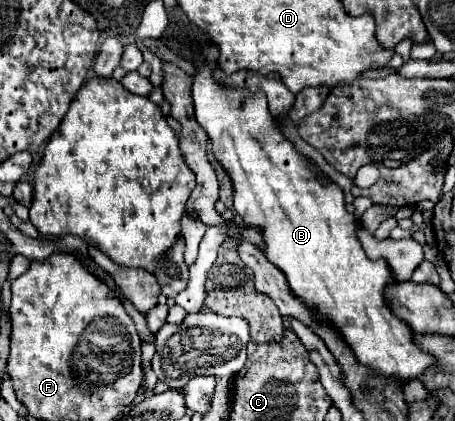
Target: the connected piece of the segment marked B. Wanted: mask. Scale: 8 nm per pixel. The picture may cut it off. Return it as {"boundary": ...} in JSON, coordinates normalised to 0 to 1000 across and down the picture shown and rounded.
{"boundary":[[[457,107],[448,121],[448,154],[431,169],[422,188],[422,235],[431,259],[431,287],[448,302],[466,335],[466,359],[475,378],[492,392],[514,435],[514,496],[536,534],[576,544],[585,596],[580,606],[598,620],[642,677],[642,691],[655,710],[690,734],[699,753],[730,762],[738,781],[747,781],[760,815],[774,824],[782,853],[791,862],[813,867],[822,886],[840,886],[853,895],[870,895],[875,905],[892,905],[905,895],[923,895],[945,867],[949,848],[927,838],[910,810],[905,786],[888,762],[879,762],[853,734],[840,691],[857,677],[862,648],[857,634],[835,620],[813,620],[782,563],[782,520],[756,496],[756,458],[738,435],[703,439],[690,420],[686,401],[690,382],[668,373],[646,354],[646,344],[624,330],[615,316],[607,283],[589,264],[589,240],[580,221],[549,221],[541,211],[505,211],[475,202],[466,173],[475,169],[475,112]]]}

